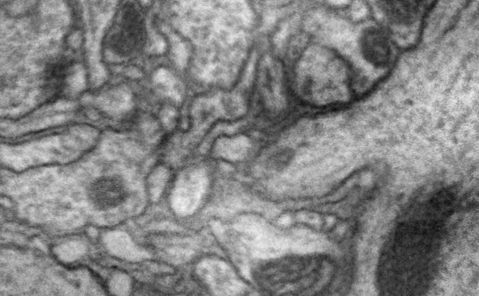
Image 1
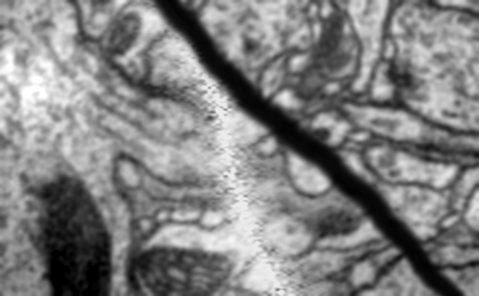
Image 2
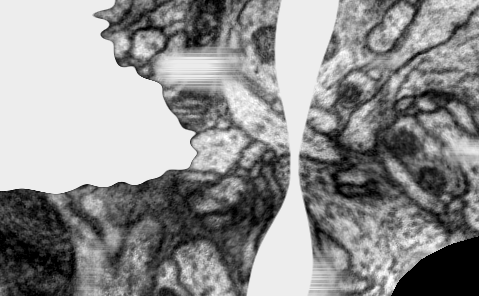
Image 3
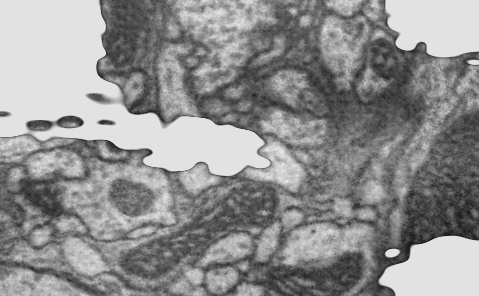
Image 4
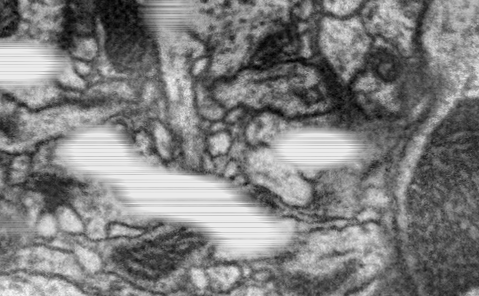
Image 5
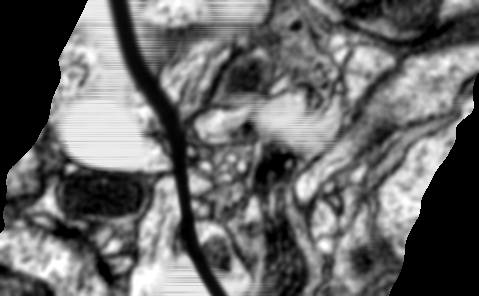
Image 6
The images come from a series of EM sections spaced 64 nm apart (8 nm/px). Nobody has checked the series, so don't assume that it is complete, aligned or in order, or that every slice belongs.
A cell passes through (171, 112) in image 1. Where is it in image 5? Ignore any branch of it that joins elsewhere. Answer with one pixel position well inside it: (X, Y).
(164, 143)

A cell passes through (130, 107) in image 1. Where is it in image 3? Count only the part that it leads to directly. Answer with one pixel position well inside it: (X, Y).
(356, 89)

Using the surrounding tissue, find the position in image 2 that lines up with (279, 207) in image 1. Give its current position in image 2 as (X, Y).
(220, 201)

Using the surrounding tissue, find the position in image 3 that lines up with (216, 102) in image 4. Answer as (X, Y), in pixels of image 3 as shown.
(278, 163)

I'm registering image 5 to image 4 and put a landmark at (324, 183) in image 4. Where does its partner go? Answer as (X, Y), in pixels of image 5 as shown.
(316, 190)

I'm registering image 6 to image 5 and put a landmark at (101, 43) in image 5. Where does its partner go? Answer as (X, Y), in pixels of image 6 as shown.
(100, 216)

